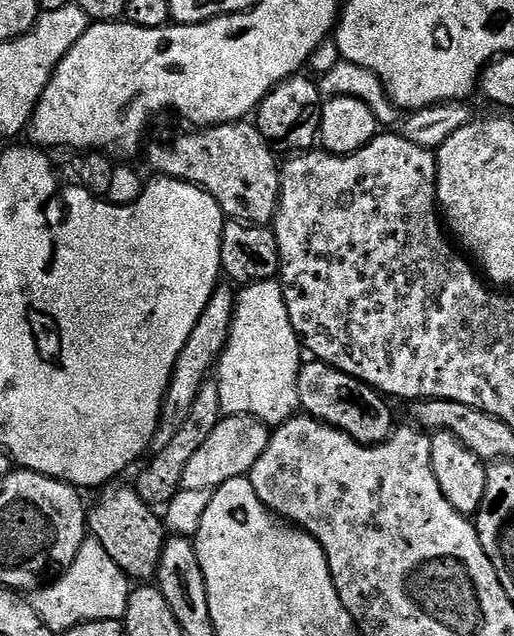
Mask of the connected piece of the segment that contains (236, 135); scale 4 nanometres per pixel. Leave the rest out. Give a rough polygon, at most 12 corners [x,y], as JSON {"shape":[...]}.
{"shape":[[251,122],[159,144],[152,173],[203,188],[224,217],[270,225],[276,153]]}

